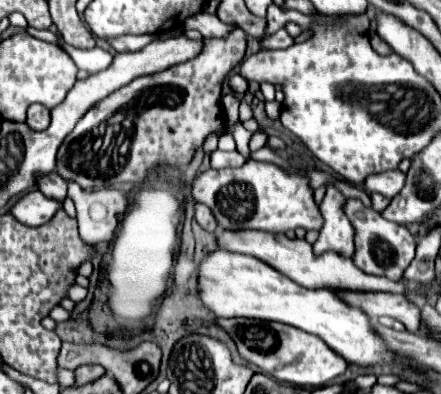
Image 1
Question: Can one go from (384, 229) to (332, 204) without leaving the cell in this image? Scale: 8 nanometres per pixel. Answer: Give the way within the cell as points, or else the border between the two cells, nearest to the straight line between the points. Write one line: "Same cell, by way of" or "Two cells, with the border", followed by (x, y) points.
Two cells, with the border (347, 199), (342, 206), (342, 211), (345, 212), (355, 230), (355, 252), (352, 257)

